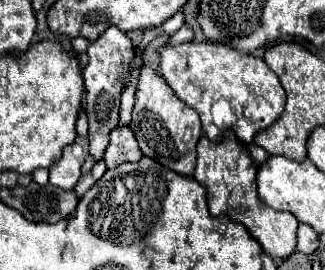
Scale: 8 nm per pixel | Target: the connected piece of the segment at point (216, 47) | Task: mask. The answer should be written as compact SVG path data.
M188 42L180 46L164 44L160 48L160 72L176 96L194 108L202 120L202 130L212 142L220 142L224 134L214 126L210 116L210 106L220 98L226 98L234 114L238 116L234 136L242 144L252 144L254 136L266 130L272 122L282 116L286 104L286 92L278 80L278 76L268 68L268 64L256 56L246 56L234 52L222 44L212 42Z

